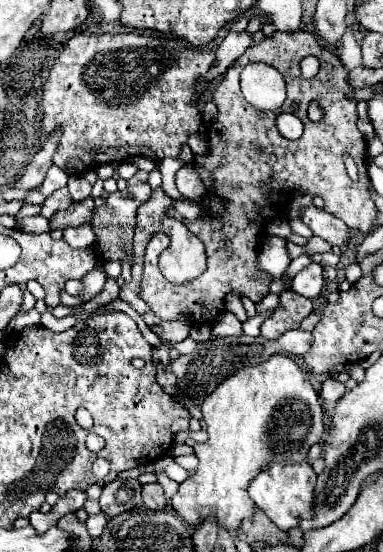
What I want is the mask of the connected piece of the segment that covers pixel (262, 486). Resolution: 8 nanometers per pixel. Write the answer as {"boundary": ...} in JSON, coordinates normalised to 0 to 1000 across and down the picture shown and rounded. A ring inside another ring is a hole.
{"boundary":[[[710,841],[689,848],[648,880],[658,909],[731,957],[757,960],[778,953],[789,938],[815,935],[815,891],[825,877],[825,855],[799,841]]]}

